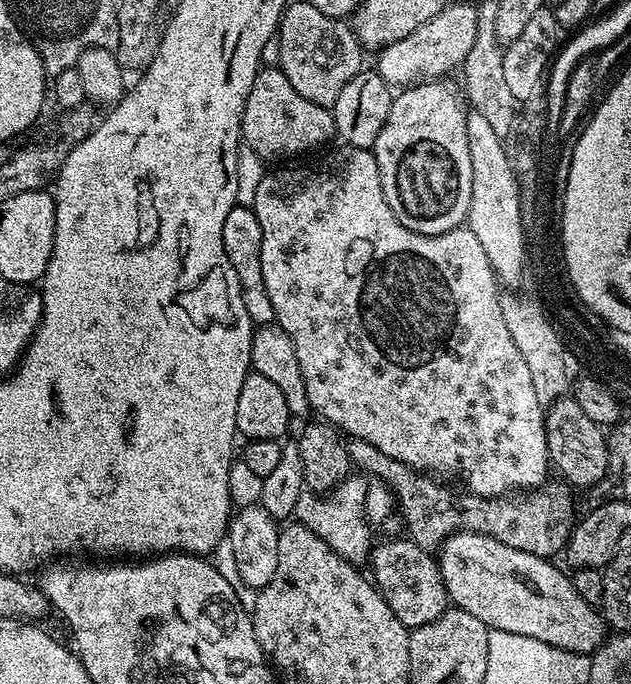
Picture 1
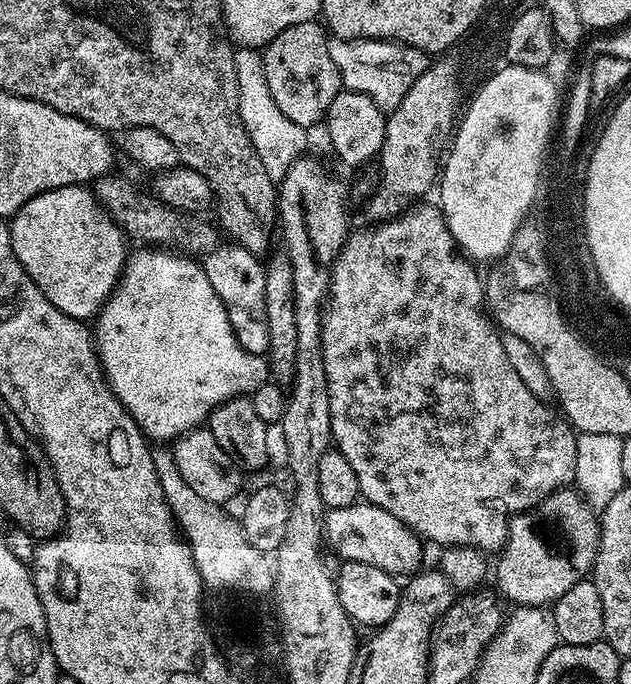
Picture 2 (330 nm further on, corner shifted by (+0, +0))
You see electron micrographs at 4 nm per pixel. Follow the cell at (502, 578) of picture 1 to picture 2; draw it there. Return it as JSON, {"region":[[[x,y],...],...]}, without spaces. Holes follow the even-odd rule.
{"region":[[[367,502],[331,509],[324,517],[324,540],[342,561],[366,562],[366,566],[378,566],[378,570],[386,570],[397,578],[403,577],[403,572],[412,574],[421,567],[420,559],[425,548],[420,537],[394,518],[390,510],[382,510]]]}

